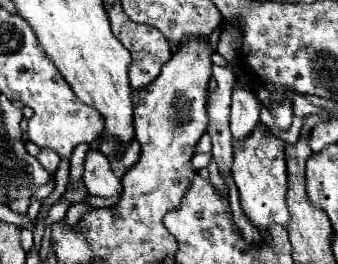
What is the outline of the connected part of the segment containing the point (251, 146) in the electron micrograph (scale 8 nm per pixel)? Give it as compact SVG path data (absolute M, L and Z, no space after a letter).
M254 129L254 137L242 145L242 149L234 149L234 183L240 191L240 205L246 219L258 229L270 229L272 225L288 227L290 213L286 205L288 191L288 175L286 175L286 157L284 157L284 141L268 135L260 129Z

